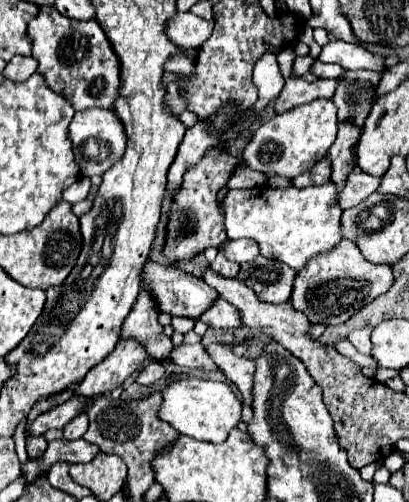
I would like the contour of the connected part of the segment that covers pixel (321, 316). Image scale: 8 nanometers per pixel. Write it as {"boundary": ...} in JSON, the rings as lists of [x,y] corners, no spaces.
{"boundary":[[[343,239],[331,251],[313,255],[307,265],[297,273],[291,293],[291,305],[301,311],[309,323],[321,325],[341,325],[353,317],[365,303],[383,295],[393,283],[393,271],[387,265],[373,265],[363,259],[361,251]]]}

